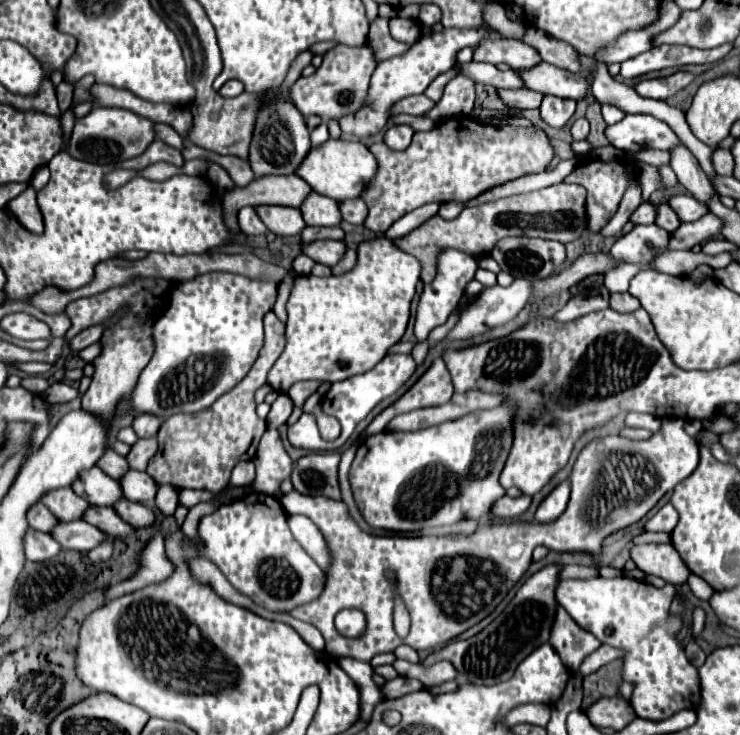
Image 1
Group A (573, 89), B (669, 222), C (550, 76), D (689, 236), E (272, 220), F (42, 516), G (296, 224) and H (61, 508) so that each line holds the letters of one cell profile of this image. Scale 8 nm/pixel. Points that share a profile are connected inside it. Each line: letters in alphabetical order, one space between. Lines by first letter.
A C
B
D
E G
F
H

